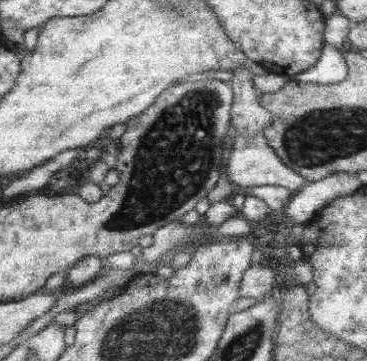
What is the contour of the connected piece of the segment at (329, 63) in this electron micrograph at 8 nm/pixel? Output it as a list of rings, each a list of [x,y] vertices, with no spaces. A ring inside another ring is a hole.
[[[322,42],[321,55],[316,64],[308,67],[304,72],[290,77],[302,83],[339,84],[347,78],[347,64],[339,50]]]

